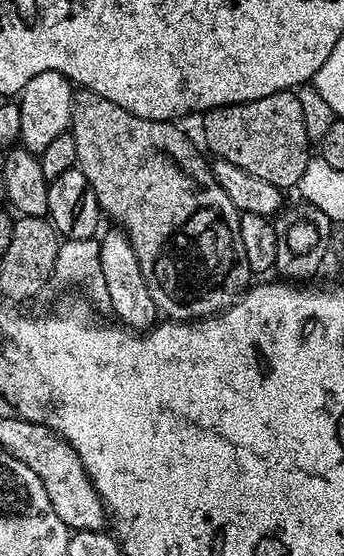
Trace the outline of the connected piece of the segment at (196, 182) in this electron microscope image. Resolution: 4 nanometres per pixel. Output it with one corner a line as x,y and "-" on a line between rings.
79,89
74,95
69,132
76,142
77,169
82,170
84,176
88,176
88,184
92,184
92,188
98,197
99,211
105,217
107,214
114,221
111,223
121,227
126,239
130,241
136,252
136,260
140,260
140,272
144,272
148,292
152,292
152,300
167,319
189,322
200,318
209,318
233,306
251,285
252,275
248,264
248,256
244,252
244,240
240,240
240,213
229,196
226,195
225,189
214,178
211,163
209,161
206,163
202,159
201,152
190,143
189,136
178,126
181,125
175,124
173,121
157,122
156,120
141,118
124,108
120,108
120,104
112,104
112,100
108,100
96,92

